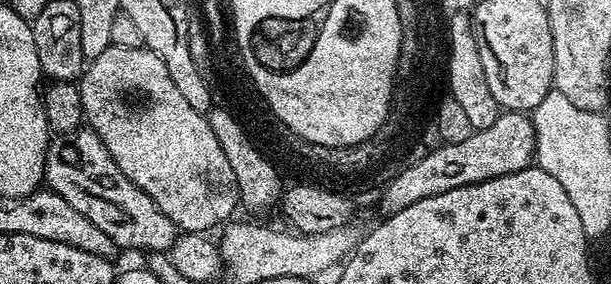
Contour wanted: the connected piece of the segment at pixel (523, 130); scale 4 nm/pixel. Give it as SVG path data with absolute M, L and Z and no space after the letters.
M504 112L490 124L490 128L473 130L470 140L462 140L462 144L446 142L437 147L437 150L429 149L428 155L418 164L407 168L407 173L403 173L399 180L393 179L388 201L382 205L385 211L395 212L435 194L524 170L536 153L533 119L524 112Z

